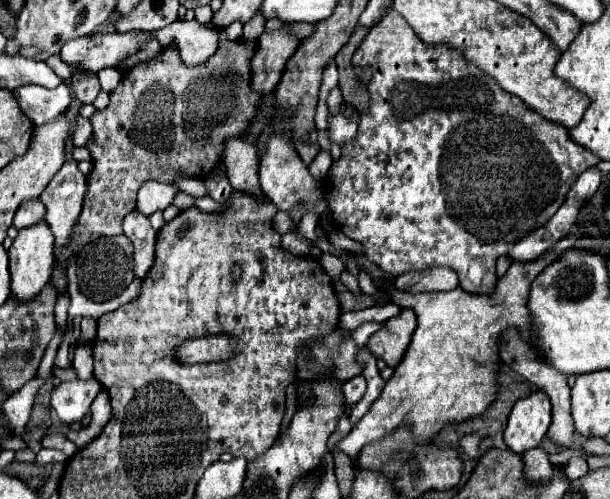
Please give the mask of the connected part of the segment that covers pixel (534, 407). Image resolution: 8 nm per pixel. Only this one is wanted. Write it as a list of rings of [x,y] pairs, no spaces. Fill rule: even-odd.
[[[535,391],[529,397],[519,399],[505,429],[505,443],[515,453],[525,453],[541,445],[551,425],[551,403],[545,391]]]

